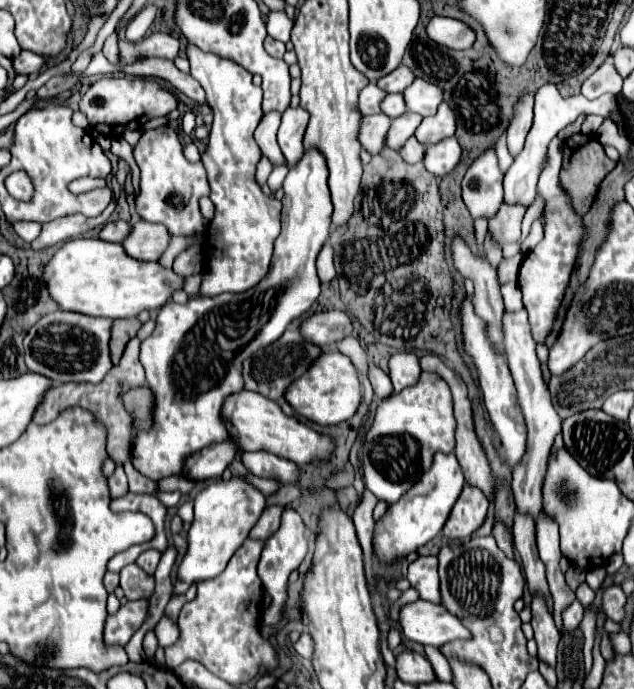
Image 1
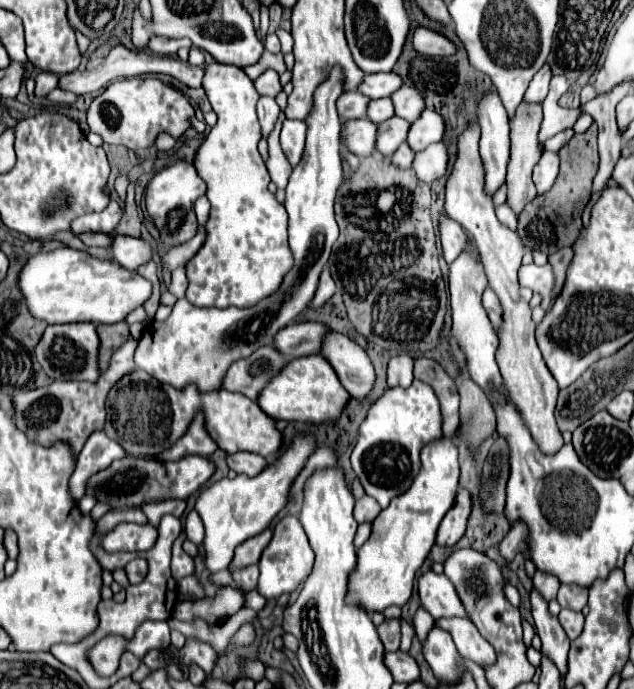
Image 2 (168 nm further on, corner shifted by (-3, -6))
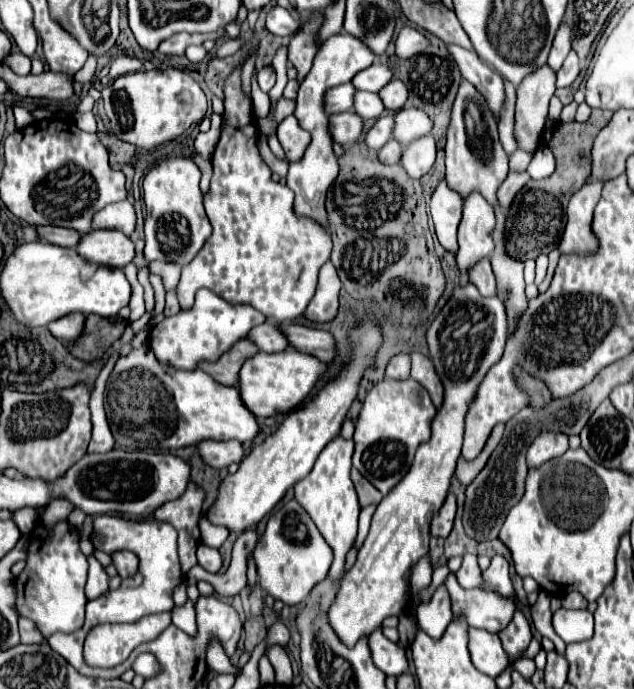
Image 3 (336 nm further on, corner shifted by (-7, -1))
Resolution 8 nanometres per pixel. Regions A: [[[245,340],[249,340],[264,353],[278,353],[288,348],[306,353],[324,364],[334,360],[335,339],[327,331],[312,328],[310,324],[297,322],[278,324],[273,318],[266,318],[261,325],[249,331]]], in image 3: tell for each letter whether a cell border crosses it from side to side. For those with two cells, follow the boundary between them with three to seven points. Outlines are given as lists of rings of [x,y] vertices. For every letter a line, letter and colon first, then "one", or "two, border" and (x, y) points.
A: two, border (278, 324), (278, 328), (283, 333), (290, 347)

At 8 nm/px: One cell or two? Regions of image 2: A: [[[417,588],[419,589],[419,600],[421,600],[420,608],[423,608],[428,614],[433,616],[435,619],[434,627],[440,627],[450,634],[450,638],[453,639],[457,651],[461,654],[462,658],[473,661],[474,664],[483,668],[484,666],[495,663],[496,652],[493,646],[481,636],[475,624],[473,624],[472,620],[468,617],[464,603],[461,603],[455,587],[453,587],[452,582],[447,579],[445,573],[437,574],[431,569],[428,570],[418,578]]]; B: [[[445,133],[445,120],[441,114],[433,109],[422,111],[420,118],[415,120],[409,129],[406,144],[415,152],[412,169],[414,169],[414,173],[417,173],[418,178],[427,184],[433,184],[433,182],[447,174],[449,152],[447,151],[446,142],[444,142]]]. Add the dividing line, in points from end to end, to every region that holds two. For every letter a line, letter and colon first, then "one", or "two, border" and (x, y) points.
A: two, border (467, 617), (453, 616), (435, 619)
B: two, border (443, 141), (436, 141), (415, 153)

